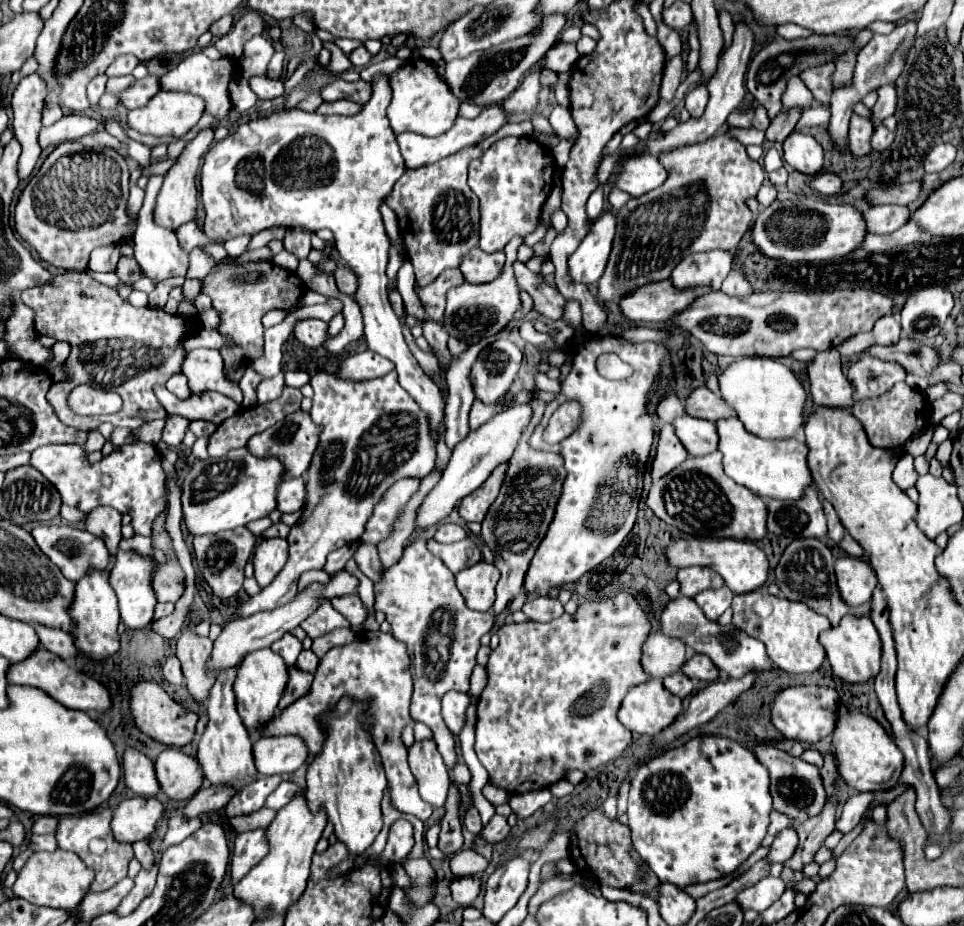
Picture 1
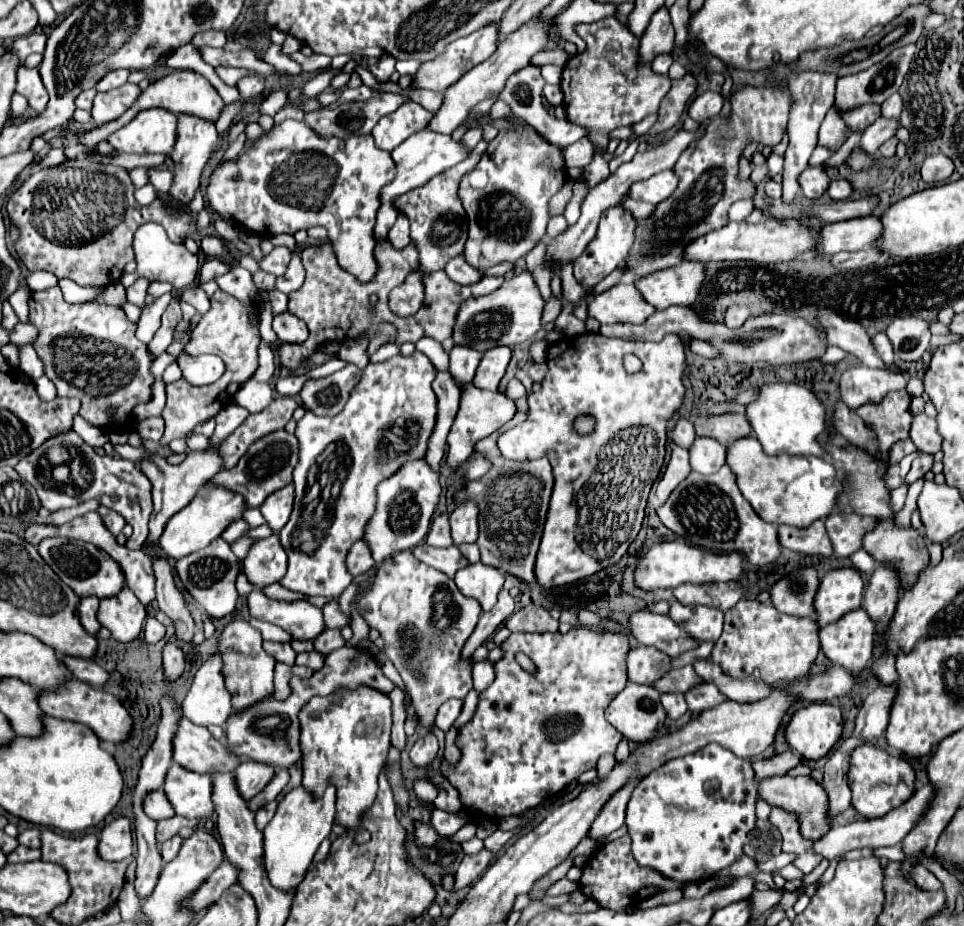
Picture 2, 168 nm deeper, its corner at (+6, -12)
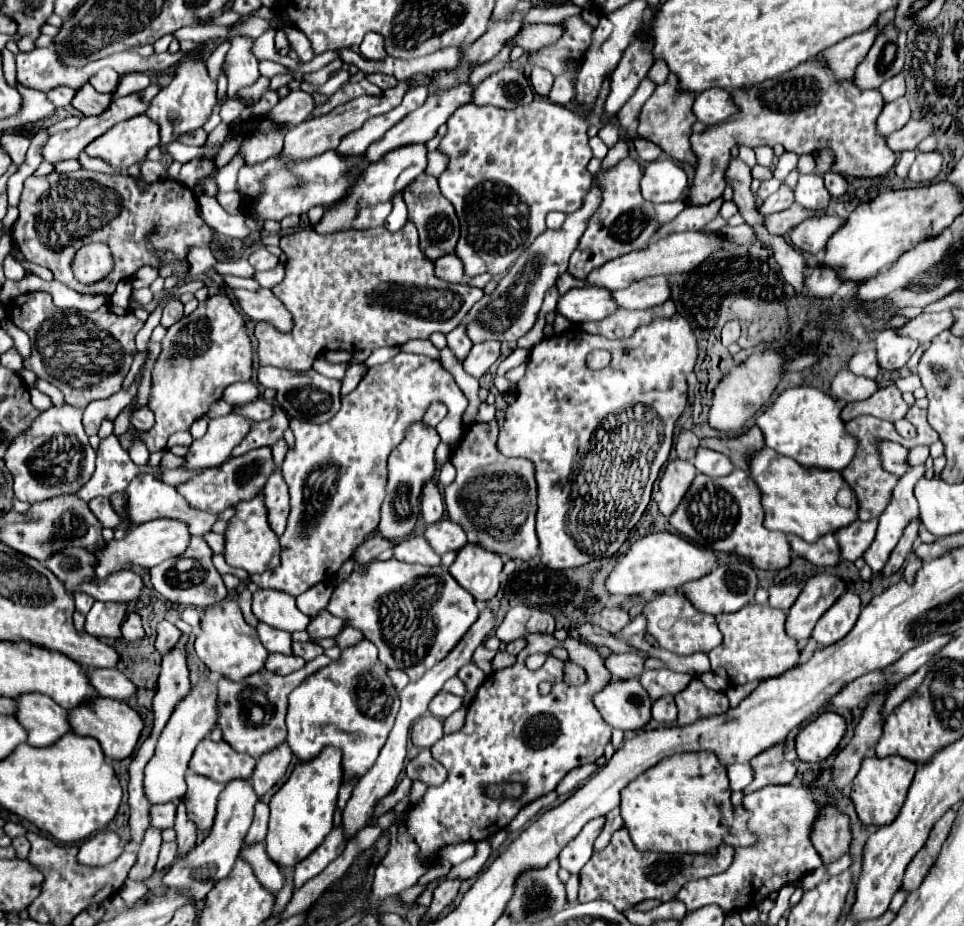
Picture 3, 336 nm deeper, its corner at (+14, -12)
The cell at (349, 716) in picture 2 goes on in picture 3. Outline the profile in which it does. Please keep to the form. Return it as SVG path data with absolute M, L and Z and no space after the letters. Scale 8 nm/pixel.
M364 639L354 647L342 651L340 659L312 677L308 677L288 697L288 747L302 763L312 761L324 747L334 745L342 751L342 783L360 779L366 769L374 765L378 751L394 725L398 713L398 693L392 687L386 665L378 661L378 649L372 641Z

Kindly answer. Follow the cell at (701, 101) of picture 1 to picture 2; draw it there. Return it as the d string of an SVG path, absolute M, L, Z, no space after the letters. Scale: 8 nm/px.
M706 91L702 95L698 95L692 105L688 107L688 115L702 123L702 121L708 121L708 119L714 119L716 115L720 115L724 107L724 97L720 93L714 93L714 91Z

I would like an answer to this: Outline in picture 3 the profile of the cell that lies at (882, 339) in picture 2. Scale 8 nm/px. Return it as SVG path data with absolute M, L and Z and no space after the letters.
M872 347L856 353L856 355L850 359L848 367L850 367L852 373L864 375L864 377L868 377L868 379L876 379L876 375L880 373L880 369L878 369L878 359L876 359L876 353L874 353Z

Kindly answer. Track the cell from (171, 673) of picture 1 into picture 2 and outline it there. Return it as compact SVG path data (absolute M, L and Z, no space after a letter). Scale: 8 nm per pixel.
M170 641L164 645L164 673L168 681L174 681L182 675L186 667L186 659L184 659L184 651L178 643Z

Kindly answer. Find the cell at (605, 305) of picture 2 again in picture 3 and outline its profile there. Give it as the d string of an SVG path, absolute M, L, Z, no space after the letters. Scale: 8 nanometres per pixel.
M586 285L580 289L570 289L564 297L560 297L558 309L572 323L586 323L610 317L610 313L616 313L618 305L614 305L608 289Z

